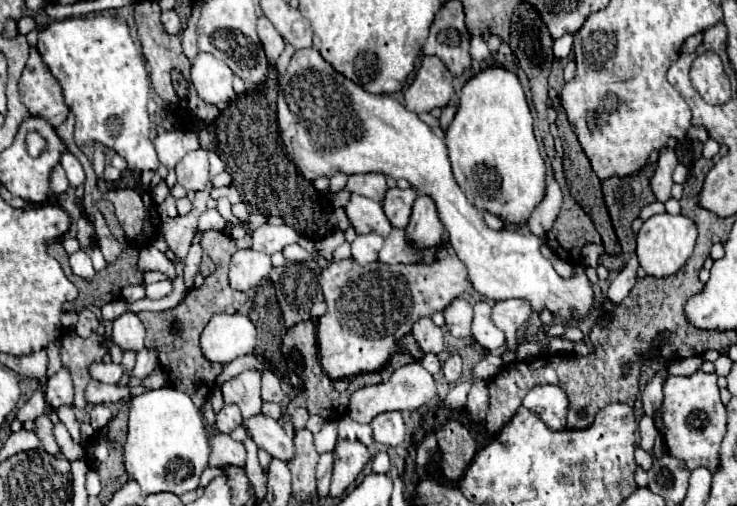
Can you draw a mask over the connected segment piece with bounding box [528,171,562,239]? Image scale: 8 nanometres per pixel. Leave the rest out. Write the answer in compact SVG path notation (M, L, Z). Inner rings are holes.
M548 171L548 181L546 181L546 195L544 199L538 203L538 207L532 211L530 219L528 219L528 227L534 235L542 237L546 235L546 231L552 227L552 223L558 217L558 211L562 207L562 191L560 185L556 183L556 179L550 175Z

